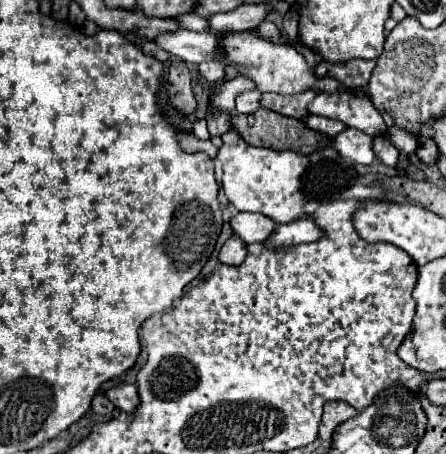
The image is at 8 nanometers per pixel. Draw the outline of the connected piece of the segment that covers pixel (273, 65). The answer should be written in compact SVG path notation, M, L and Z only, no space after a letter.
M253 31L229 33L227 37L223 37L223 47L227 51L227 61L241 65L241 75L251 77L261 93L271 91L271 93L281 93L281 95L297 95L309 89L313 89L315 93L335 93L335 91L347 89L337 79L331 79L331 77L319 79L315 71L309 67L307 59L295 47L269 43L257 37Z

